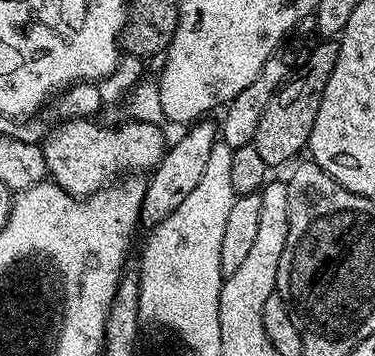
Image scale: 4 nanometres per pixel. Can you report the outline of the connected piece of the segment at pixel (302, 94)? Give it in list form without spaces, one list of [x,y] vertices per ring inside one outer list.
[[[324,38],[319,42],[321,44],[301,66],[300,73],[293,80],[292,77],[285,79],[274,98],[270,98],[266,114],[262,114],[262,122],[258,122],[258,134],[254,143],[262,162],[269,166],[291,165],[297,159],[295,156],[308,147],[310,130],[314,130],[314,118],[318,118],[318,106],[322,106],[322,93],[326,91],[326,82],[330,82],[330,74],[334,74],[334,62],[338,62],[340,49],[335,39]]]

